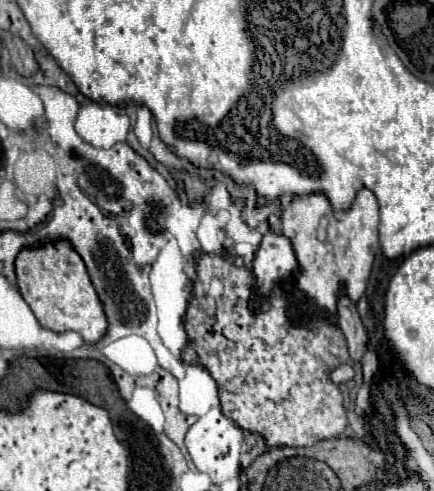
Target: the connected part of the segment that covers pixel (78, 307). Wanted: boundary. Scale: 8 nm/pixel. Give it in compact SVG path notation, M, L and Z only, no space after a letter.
M68 240L40 242L38 246L22 248L16 258L16 278L22 296L32 308L42 328L54 332L76 330L86 342L98 342L106 332L106 318L98 294L88 278L86 266Z

